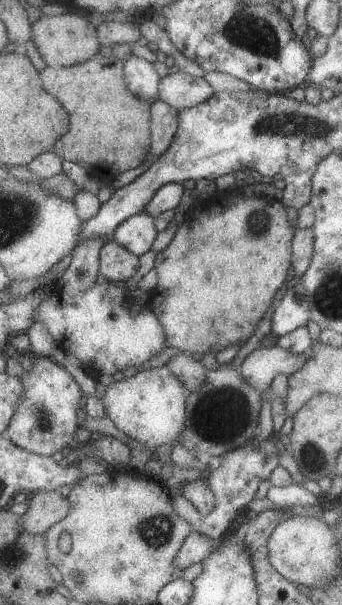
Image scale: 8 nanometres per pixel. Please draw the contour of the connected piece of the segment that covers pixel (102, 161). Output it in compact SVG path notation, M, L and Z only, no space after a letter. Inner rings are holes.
M95 53L85 62L68 67L45 67L40 72L41 86L59 100L68 114L71 130L83 134L83 142L59 142L53 151L63 161L81 164L100 182L109 183L125 170L139 166L149 156L151 101L139 100L127 90L123 80L124 61ZM59 148L59 150L57 150ZM83 152L83 154L79 154Z

